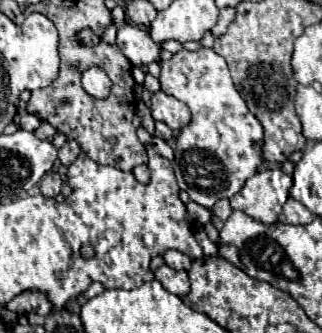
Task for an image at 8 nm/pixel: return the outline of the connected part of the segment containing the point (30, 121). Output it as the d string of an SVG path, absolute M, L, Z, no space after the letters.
M23 113L21 119L19 119L19 127L25 129L25 131L35 131L39 127L39 123L41 123L41 119L31 115L31 113Z

